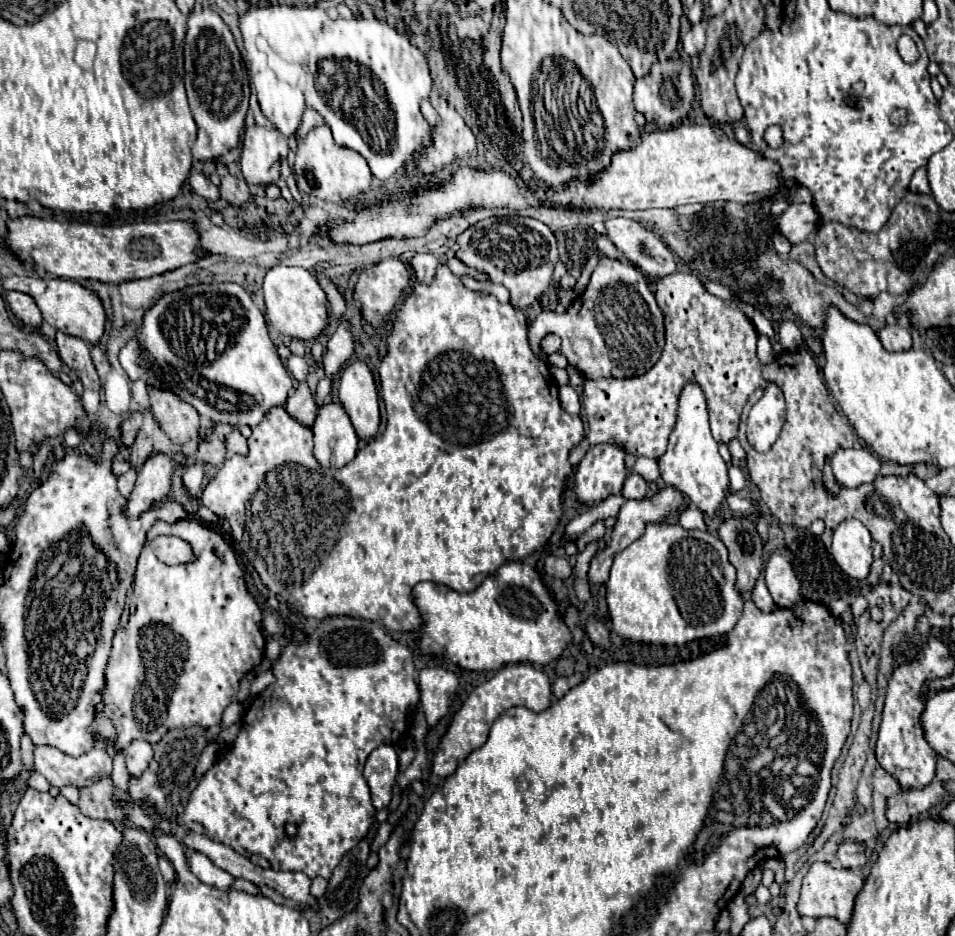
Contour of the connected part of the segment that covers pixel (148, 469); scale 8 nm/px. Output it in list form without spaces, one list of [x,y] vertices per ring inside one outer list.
[[[154,454],[146,460],[142,470],[138,472],[136,488],[126,504],[126,514],[130,518],[138,518],[142,512],[152,508],[154,504],[166,500],[170,484],[172,484],[172,472],[174,462],[184,464],[186,458],[182,454]]]

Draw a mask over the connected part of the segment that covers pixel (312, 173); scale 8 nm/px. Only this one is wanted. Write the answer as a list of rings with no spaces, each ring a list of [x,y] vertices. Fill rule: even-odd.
[[[326,124],[320,128],[314,128],[304,138],[304,144],[298,146],[296,162],[294,162],[294,176],[296,176],[300,192],[308,196],[316,196],[326,202],[336,202],[336,204],[356,198],[368,192],[372,186],[372,172],[368,168],[368,162],[358,152],[338,146]]]

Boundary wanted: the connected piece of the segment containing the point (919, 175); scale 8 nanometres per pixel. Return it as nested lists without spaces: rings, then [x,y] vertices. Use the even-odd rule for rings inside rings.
[[[918,168],[912,176],[910,182],[910,190],[918,192],[918,194],[930,194],[930,184],[928,184],[928,176],[926,176],[926,168]]]

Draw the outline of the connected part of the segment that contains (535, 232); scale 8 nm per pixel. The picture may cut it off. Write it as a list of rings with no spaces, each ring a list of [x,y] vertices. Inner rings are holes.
[[[500,216],[476,222],[456,238],[456,258],[478,272],[484,272],[494,284],[502,284],[510,292],[514,308],[530,306],[552,284],[552,272],[558,262],[558,248],[552,230],[534,218]]]

